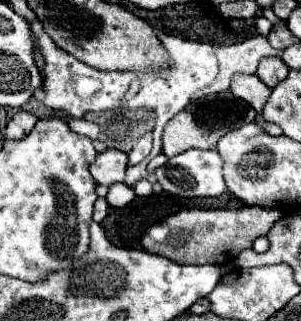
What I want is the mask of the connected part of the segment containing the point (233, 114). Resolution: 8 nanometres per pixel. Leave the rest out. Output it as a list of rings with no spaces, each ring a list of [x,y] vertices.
[[[222,92],[222,94],[216,94],[216,96],[206,96],[200,106],[188,106],[186,110],[178,112],[164,128],[164,134],[162,134],[162,152],[172,158],[184,150],[190,150],[190,148],[214,148],[216,142],[230,130],[236,130],[240,128],[244,122],[252,122],[256,120],[256,110],[246,104],[244,100],[232,96],[230,92]]]

